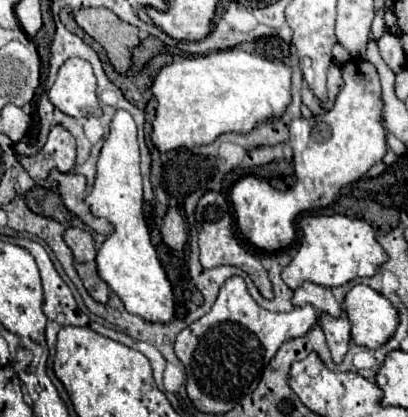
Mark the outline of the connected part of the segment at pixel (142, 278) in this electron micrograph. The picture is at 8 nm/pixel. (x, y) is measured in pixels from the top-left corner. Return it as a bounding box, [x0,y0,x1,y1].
[86,110,174,322]

